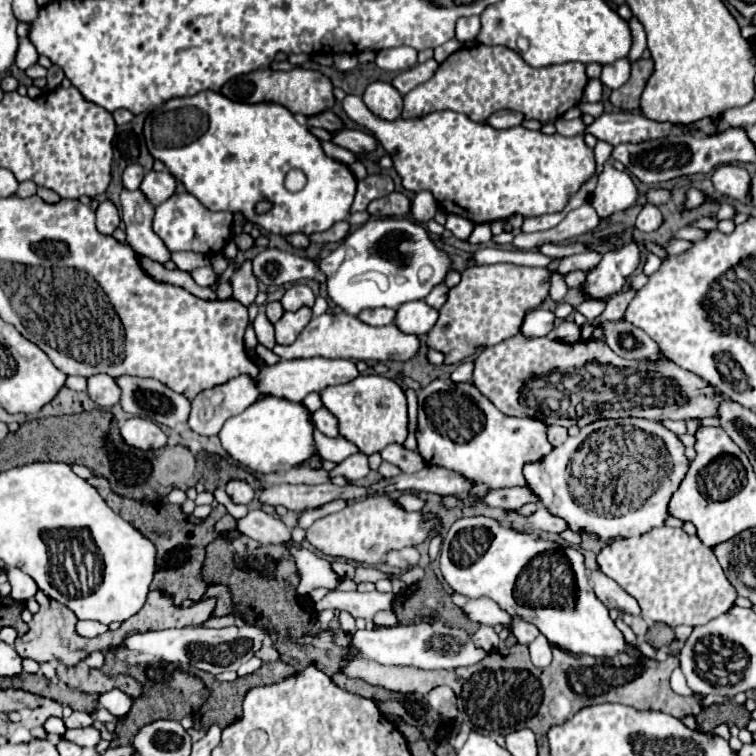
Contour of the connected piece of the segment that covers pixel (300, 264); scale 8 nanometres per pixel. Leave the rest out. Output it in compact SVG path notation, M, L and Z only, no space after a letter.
M267 248L257 256L253 260L253 274L267 286L283 286L299 280L325 282L325 276L311 260L279 248Z

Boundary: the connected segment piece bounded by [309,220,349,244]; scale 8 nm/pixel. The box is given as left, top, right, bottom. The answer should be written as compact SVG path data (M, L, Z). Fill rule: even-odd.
M341 220L337 224L333 224L329 230L311 234L309 238L311 238L311 242L321 242L321 244L325 244L325 242L341 242L347 236L347 232L349 232L349 222Z

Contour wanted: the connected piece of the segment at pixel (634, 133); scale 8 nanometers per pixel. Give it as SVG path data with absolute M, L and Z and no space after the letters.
M611 112L601 114L585 128L583 134L593 134L597 140L617 146L621 142L643 142L667 136L671 124L657 124L639 112Z

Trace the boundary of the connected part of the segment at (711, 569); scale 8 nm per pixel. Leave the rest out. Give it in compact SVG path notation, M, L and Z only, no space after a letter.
M663 526L663 528L653 528L649 534L641 538L613 540L599 552L597 564L603 574L613 578L629 596L637 600L645 620L663 622L671 628L677 628L679 624L685 624L685 626L707 624L709 620L729 612L729 608L733 608L737 600L737 590L727 580L723 568L717 562L717 556L713 556L713 550L705 548L699 536L689 536L681 528Z

